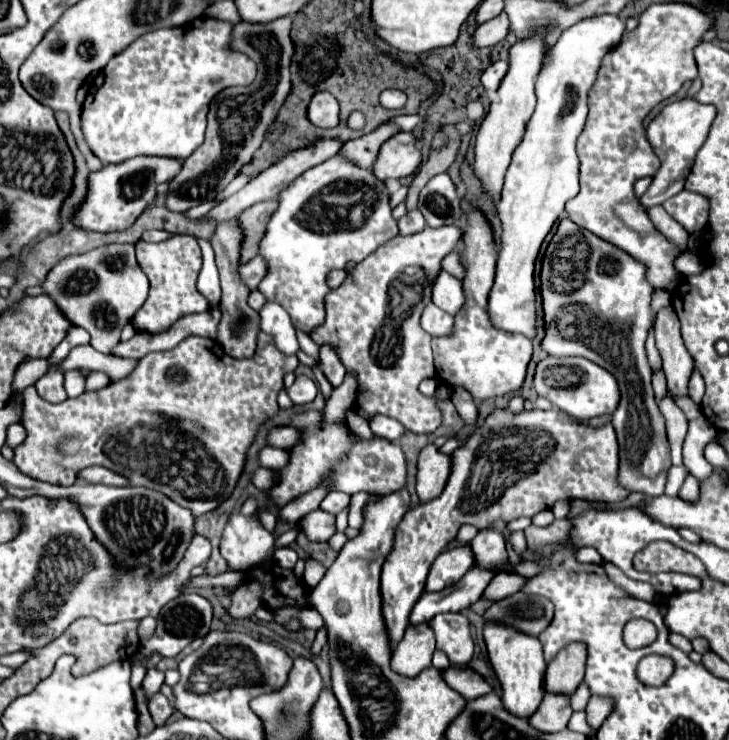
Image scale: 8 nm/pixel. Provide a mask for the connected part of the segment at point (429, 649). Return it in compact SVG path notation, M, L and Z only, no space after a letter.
M428 624L410 626L392 652L390 668L400 676L418 676L422 670L432 666L434 650L432 628L428 628Z

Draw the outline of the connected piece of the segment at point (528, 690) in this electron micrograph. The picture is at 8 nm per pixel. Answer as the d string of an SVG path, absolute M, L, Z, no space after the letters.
M486 624L484 626L484 642L488 648L488 658L494 668L494 674L500 682L502 688L502 702L504 708L518 716L518 718L530 718L542 698L544 698L544 672L546 672L546 662L542 658L542 644L538 638L516 632L514 628L508 626L498 626L498 624Z

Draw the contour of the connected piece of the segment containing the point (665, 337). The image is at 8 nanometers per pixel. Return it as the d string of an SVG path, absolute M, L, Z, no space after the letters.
M662 308L656 314L656 346L662 356L666 380L674 396L688 396L688 380L694 360L684 348L680 336L680 322L672 308Z

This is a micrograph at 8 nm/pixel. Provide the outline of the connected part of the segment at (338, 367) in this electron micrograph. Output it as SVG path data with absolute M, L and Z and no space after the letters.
M322 344L320 346L320 368L322 368L322 372L328 378L328 382L334 388L342 384L344 372L346 372L346 368L344 368L344 364L342 364L342 360L340 360L340 356L338 356L336 350L338 348L332 346L332 344Z

